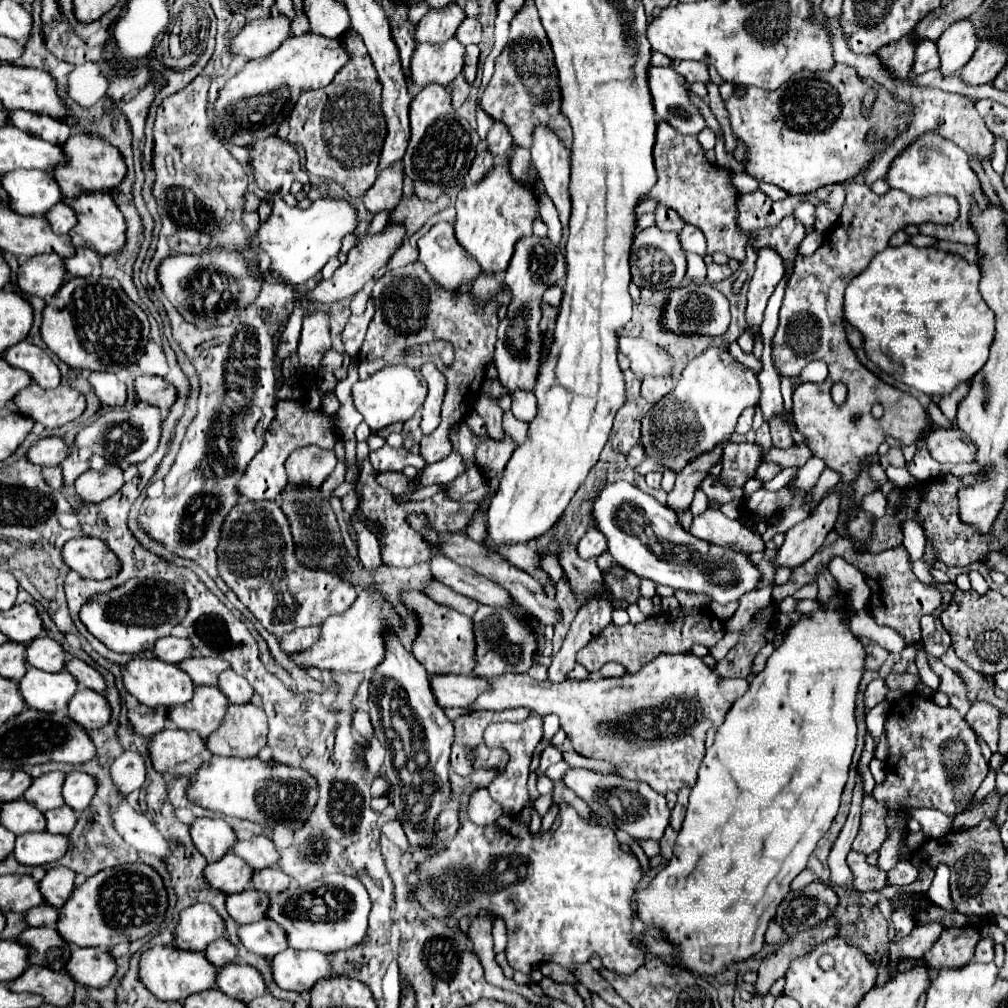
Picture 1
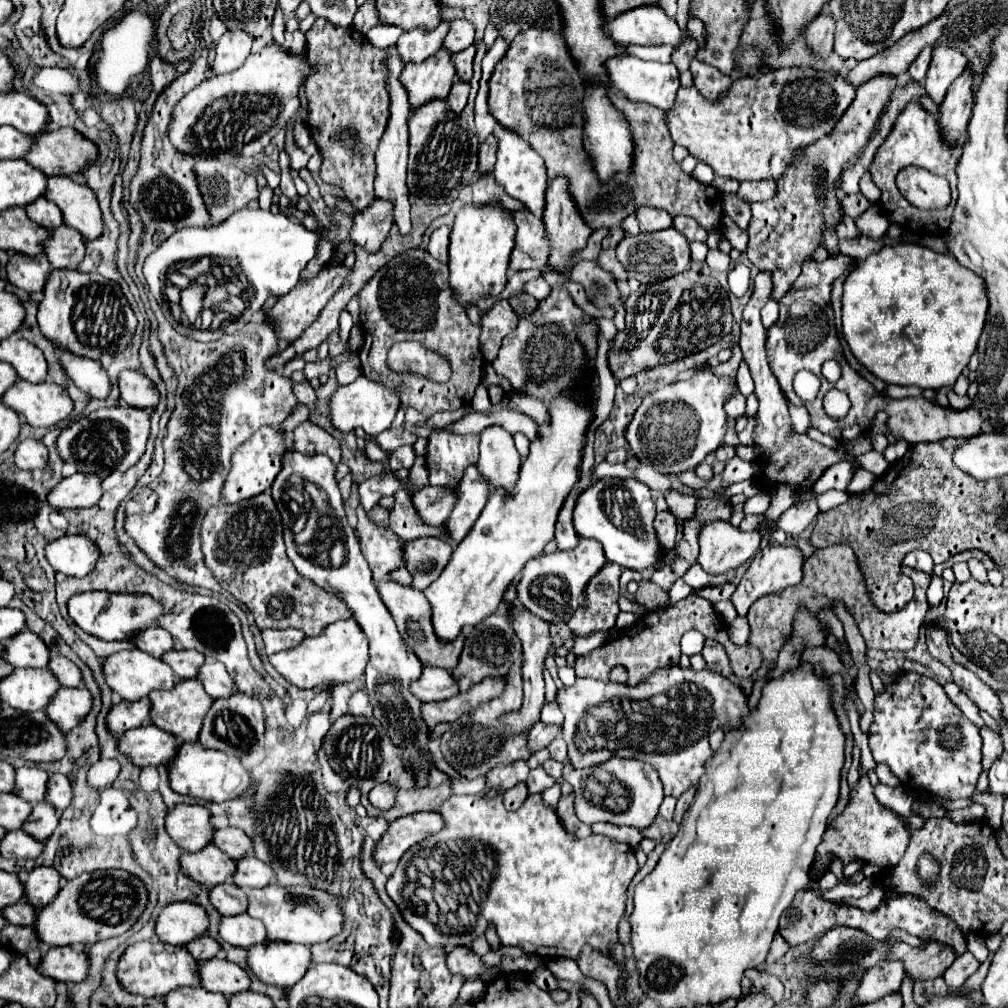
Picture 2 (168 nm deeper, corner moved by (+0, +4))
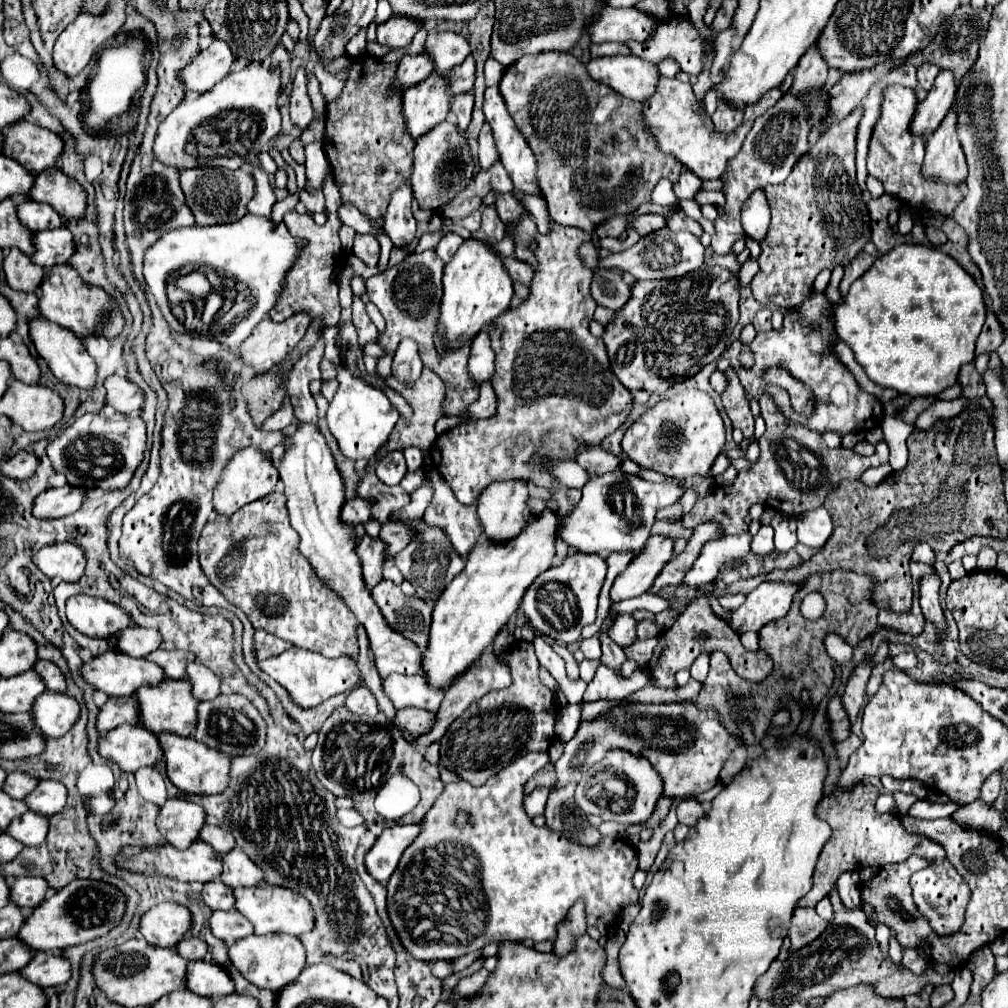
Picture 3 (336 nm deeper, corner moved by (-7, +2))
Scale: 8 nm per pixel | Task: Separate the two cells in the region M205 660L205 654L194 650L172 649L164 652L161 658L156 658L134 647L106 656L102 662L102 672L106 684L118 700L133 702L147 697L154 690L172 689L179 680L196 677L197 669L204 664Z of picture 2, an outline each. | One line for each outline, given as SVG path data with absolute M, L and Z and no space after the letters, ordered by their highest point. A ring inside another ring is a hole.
M139 648L125 649L115 654L110 654L102 662L102 672L106 684L115 693L118 700L133 702L147 697L154 690L168 690L176 686L179 678L176 678L172 668L165 664L161 658L152 654L141 652Z
M169 650L162 654L161 659L175 672L179 680L194 678L197 669L204 664L206 657L202 652L194 650Z

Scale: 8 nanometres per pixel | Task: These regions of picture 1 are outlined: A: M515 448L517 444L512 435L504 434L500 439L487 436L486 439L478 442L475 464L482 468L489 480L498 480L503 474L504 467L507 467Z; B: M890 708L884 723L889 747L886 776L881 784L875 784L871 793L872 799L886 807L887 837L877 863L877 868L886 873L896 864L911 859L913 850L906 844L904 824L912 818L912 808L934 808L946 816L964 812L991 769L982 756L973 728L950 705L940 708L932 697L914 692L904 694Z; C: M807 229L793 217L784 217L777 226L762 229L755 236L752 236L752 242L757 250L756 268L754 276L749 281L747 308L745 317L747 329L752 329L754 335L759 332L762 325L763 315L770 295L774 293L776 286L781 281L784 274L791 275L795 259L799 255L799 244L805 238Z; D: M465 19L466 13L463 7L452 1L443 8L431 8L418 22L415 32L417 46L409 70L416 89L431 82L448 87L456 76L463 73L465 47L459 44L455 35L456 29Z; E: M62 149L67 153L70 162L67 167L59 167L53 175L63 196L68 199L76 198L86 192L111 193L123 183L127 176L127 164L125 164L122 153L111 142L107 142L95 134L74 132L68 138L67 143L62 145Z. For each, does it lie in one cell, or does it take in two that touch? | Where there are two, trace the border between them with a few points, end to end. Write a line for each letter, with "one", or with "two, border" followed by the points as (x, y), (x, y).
A: one
B: one
C: two, border (757, 251), (761, 247), (772, 247), (781, 257), (786, 273)
D: two, border (454, 37), (439, 43), (430, 41), (419, 41), (417, 43)
E: one

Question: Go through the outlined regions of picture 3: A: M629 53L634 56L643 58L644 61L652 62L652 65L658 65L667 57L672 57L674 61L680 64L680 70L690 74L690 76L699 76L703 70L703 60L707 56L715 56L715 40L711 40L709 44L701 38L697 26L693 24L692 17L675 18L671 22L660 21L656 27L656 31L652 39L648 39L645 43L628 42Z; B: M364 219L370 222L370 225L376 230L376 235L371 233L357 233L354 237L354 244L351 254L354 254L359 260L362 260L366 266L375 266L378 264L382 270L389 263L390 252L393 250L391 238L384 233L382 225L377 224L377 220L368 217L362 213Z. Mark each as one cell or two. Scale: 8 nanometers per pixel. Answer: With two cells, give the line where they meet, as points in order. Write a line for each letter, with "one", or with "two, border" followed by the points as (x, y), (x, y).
A: one
B: two, border (376, 235), (376, 240), (379, 244), (378, 263)

